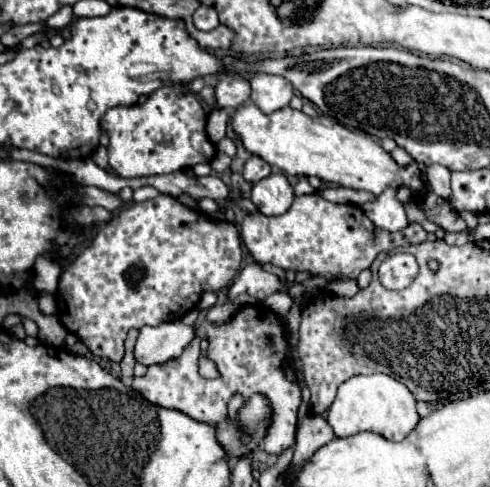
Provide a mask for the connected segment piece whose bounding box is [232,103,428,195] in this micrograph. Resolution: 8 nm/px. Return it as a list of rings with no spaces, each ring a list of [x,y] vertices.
[[[248,103],[234,113],[232,127],[252,155],[262,157],[266,163],[278,167],[286,175],[316,175],[322,181],[370,191],[374,195],[380,195],[388,187],[410,187],[416,193],[428,191],[424,163],[412,161],[406,167],[400,167],[370,135],[364,131],[350,131],[348,127],[336,123],[336,119],[330,115],[308,117],[292,107],[282,107],[270,115],[264,115],[256,105]]]

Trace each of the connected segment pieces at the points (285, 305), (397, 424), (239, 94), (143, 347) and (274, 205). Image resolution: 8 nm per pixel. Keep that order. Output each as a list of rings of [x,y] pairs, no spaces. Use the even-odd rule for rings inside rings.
[[[277,292],[265,299],[264,303],[267,307],[270,307],[272,311],[278,313],[279,316],[284,317],[292,306],[293,301],[288,293]]]
[[[372,373],[356,375],[344,381],[338,387],[338,395],[332,407],[328,409],[326,419],[338,437],[350,437],[362,431],[372,431],[388,441],[402,441],[418,425],[420,415],[416,411],[416,399],[400,381],[384,373]]]
[[[222,77],[216,85],[216,105],[222,109],[240,107],[250,97],[250,87],[244,77]]]
[[[180,321],[162,323],[158,327],[142,327],[134,345],[134,359],[142,365],[166,363],[178,357],[194,339],[194,327]]]
[[[272,173],[272,175],[264,177],[262,181],[254,183],[250,199],[260,213],[264,213],[268,217],[276,217],[276,215],[284,215],[288,211],[288,207],[292,205],[292,199],[294,199],[294,191],[292,191],[292,185],[288,183],[286,175]]]

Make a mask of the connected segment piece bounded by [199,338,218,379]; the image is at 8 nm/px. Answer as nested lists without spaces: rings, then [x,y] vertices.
[[[204,338],[201,341],[200,347],[201,347],[201,355],[199,359],[200,375],[207,379],[213,379],[218,377],[218,370],[216,368],[216,365],[206,357],[206,350],[208,347],[208,341],[206,338]]]

